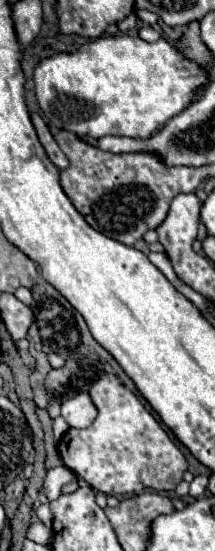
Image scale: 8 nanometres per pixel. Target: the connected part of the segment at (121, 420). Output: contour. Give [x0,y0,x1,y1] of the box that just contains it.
[58,374,188,496]

